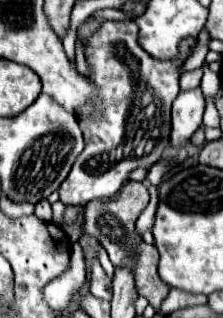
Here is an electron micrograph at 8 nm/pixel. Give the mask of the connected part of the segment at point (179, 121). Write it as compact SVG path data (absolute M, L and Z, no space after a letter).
M191 89L185 93L179 93L173 111L171 111L171 147L183 147L191 139L191 135L201 127L205 111L205 97L201 89Z

